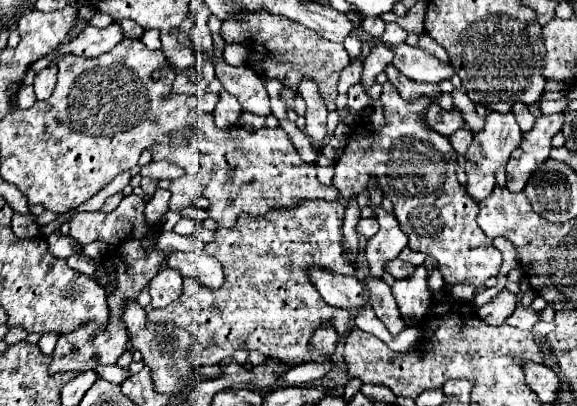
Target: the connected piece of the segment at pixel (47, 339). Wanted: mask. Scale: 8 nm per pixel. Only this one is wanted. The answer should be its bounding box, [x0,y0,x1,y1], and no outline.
[39,332,59,356]

